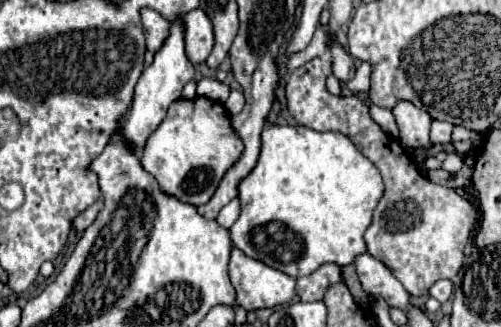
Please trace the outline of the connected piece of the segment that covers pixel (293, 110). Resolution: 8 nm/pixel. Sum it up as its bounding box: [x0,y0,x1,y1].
[286,58,478,296]

